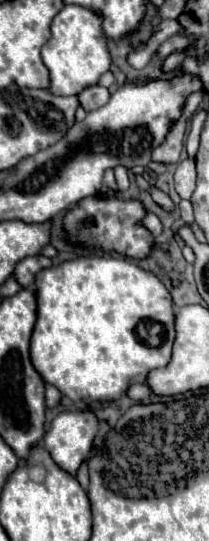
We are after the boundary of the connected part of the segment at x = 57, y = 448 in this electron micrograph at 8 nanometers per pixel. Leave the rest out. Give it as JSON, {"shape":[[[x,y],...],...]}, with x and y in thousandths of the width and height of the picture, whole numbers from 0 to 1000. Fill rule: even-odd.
{"shape":[[[301,760],[244,778],[206,826],[282,867],[359,878],[445,826],[464,786],[474,778],[435,760]]]}

